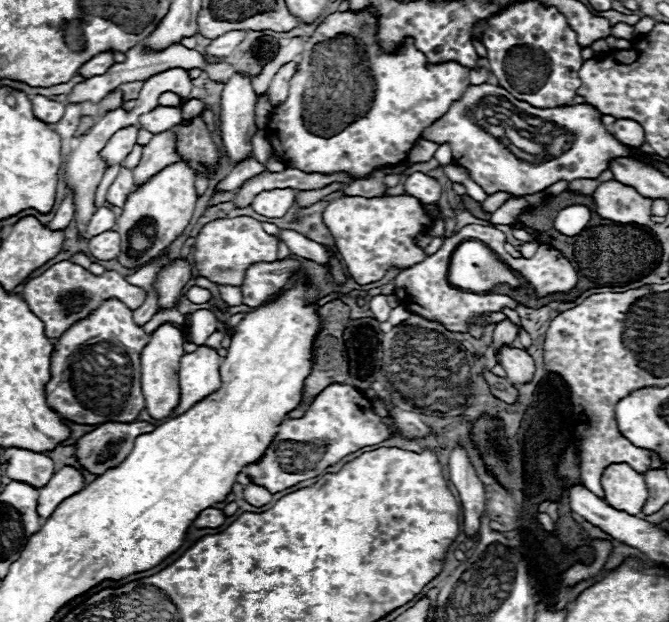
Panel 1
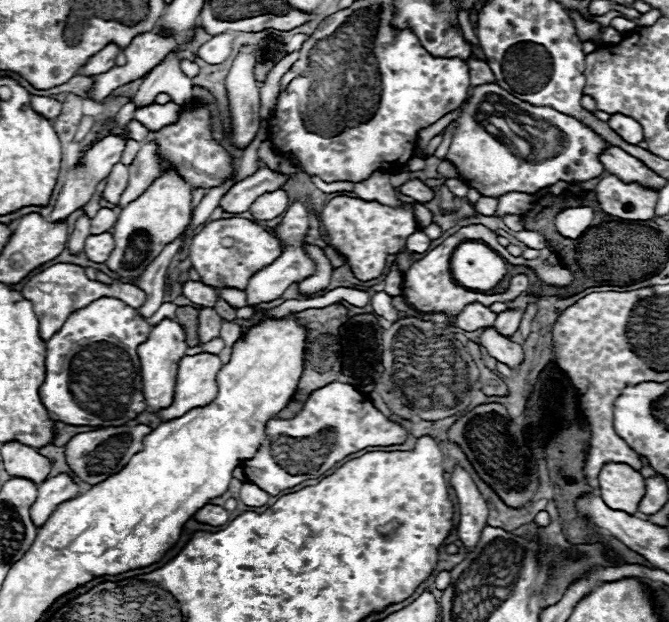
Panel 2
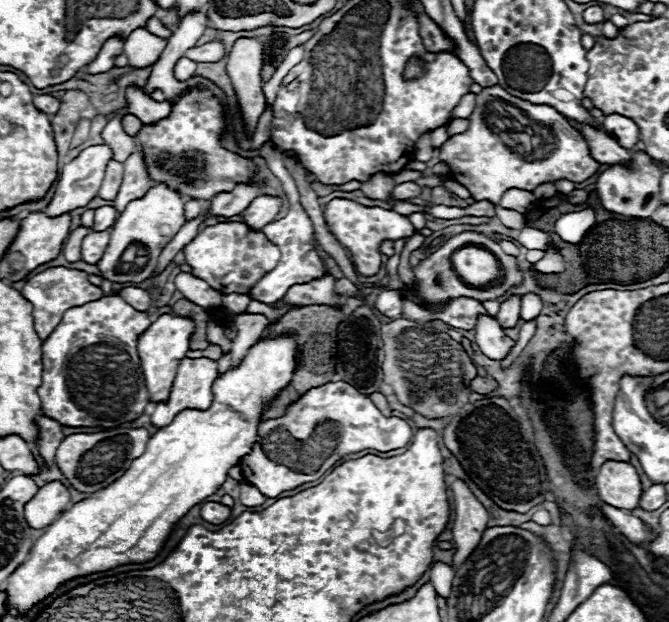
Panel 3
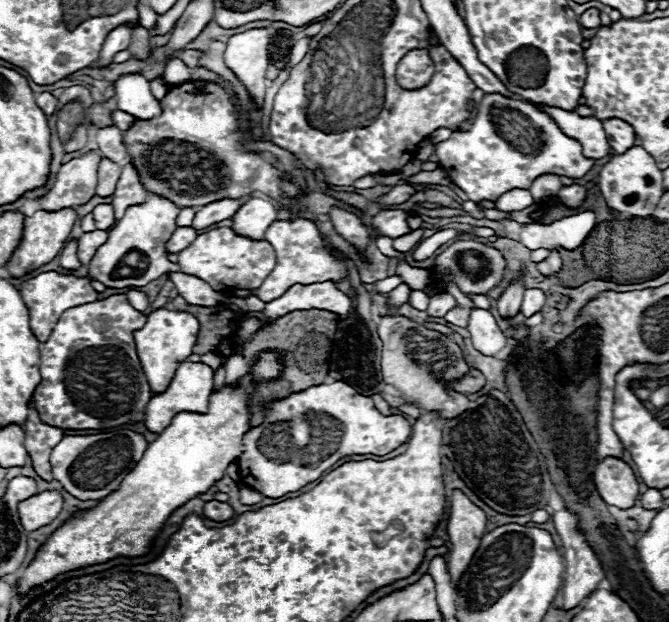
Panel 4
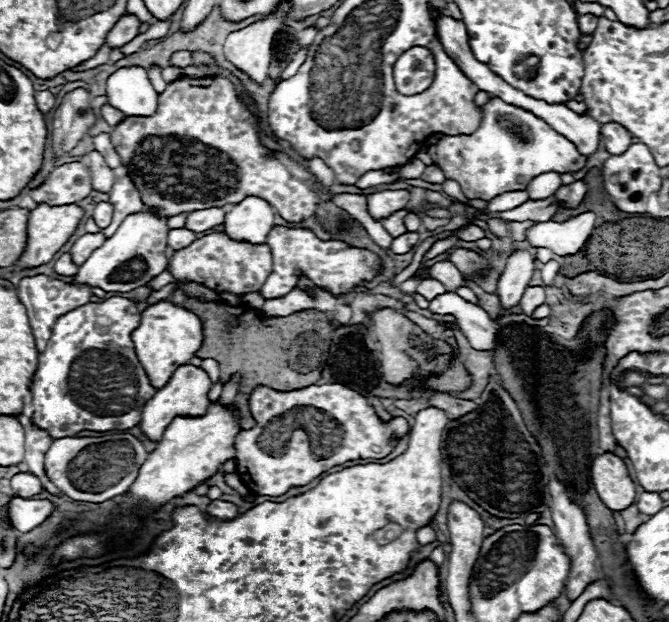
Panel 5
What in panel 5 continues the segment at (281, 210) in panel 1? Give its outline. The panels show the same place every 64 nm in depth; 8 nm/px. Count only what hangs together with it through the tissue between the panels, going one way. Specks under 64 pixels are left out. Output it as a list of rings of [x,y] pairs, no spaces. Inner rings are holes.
[[[250,196],[226,214],[224,232],[234,240],[262,244],[274,226],[274,216],[276,212],[266,200]]]

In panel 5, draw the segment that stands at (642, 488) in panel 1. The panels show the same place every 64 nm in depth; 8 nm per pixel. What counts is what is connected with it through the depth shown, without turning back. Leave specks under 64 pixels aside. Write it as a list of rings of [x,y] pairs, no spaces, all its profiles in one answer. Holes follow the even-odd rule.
[[[602,454],[592,464],[592,482],[600,500],[612,510],[624,510],[636,500],[636,486],[626,464],[616,454]]]

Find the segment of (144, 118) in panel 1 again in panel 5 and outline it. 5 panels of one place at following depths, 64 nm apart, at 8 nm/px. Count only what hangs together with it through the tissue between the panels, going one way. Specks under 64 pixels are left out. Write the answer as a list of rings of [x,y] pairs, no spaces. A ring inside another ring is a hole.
[[[138,66],[114,72],[106,80],[106,96],[110,106],[126,116],[152,116],[158,108],[158,94],[146,76],[146,70]]]

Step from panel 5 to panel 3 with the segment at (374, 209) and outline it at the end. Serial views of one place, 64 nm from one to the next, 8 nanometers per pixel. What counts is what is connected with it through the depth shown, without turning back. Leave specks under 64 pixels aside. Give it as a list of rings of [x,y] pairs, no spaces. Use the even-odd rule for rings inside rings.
[[[404,182],[404,184],[398,184],[394,188],[394,198],[398,200],[408,200],[408,198],[418,198],[422,194],[422,188],[414,182]]]

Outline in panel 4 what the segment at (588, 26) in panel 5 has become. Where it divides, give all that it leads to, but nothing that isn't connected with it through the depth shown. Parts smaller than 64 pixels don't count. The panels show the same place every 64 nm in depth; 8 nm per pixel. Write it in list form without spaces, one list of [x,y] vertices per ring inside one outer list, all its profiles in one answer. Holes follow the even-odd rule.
[[[590,8],[586,10],[582,16],[580,16],[580,24],[584,28],[598,28],[600,26],[600,12],[596,8]]]

